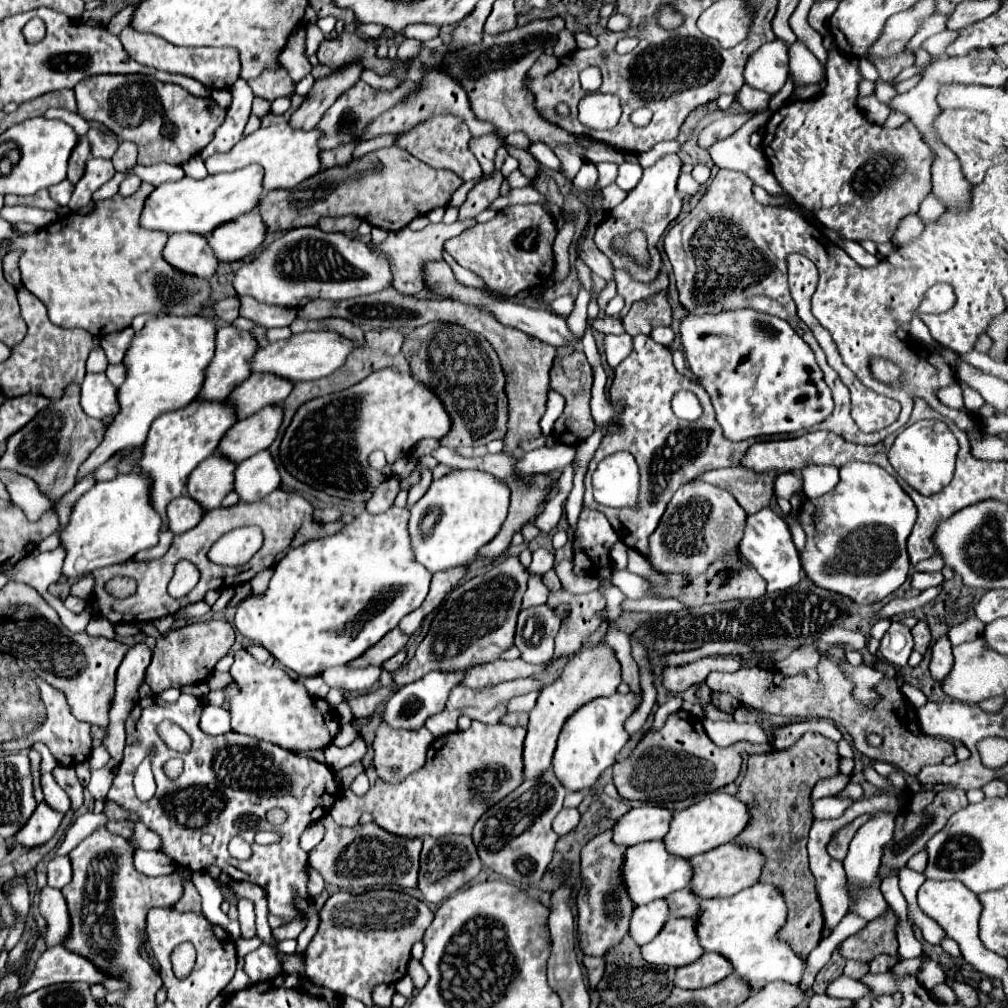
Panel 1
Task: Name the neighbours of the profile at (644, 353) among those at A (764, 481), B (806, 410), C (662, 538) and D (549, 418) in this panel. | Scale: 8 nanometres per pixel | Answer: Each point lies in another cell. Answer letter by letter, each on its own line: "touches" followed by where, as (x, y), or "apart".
A: touches (715, 468)
B: touches (718, 421)
C: touches (662, 515)
D: apart

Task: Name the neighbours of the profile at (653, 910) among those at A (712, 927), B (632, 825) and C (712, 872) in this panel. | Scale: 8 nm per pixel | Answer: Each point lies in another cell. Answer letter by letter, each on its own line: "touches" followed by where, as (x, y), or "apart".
A: apart
B: apart
C: apart

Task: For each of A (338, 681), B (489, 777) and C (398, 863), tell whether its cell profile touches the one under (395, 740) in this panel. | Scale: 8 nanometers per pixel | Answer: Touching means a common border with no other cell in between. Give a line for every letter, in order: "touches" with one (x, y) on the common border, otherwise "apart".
A: apart
B: touches (409, 774)
C: apart

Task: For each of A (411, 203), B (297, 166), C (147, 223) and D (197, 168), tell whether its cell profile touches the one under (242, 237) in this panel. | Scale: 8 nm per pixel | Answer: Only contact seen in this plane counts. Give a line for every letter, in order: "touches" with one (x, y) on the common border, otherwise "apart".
A: touches (261, 219)
B: apart
C: touches (228, 222)
D: apart

